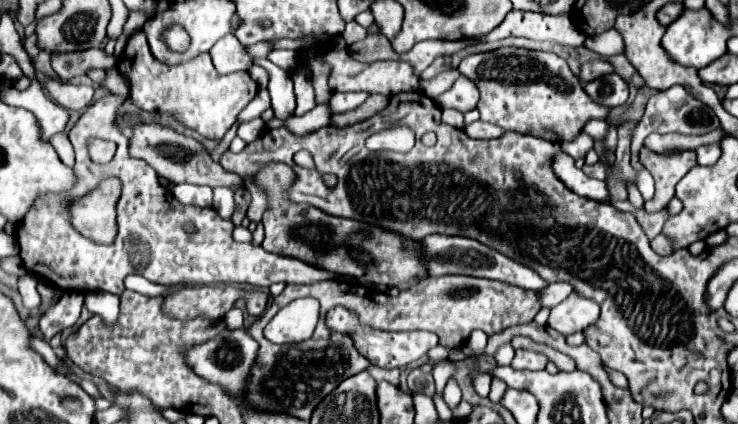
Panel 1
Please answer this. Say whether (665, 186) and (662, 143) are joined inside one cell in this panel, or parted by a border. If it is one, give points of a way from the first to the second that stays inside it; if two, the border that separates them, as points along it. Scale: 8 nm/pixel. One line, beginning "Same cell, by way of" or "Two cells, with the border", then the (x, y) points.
Two cells, with the border (643, 147), (659, 155), (672, 155), (673, 153), (685, 152), (686, 150), (696, 151)

